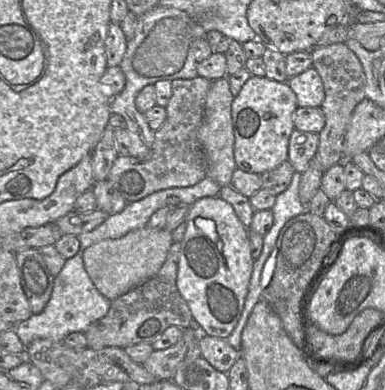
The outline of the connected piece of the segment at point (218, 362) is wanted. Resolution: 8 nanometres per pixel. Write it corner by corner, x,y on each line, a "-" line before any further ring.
206,334
199,335
201,357
205,358
216,370
228,373
239,358
237,352
225,339
212,337

